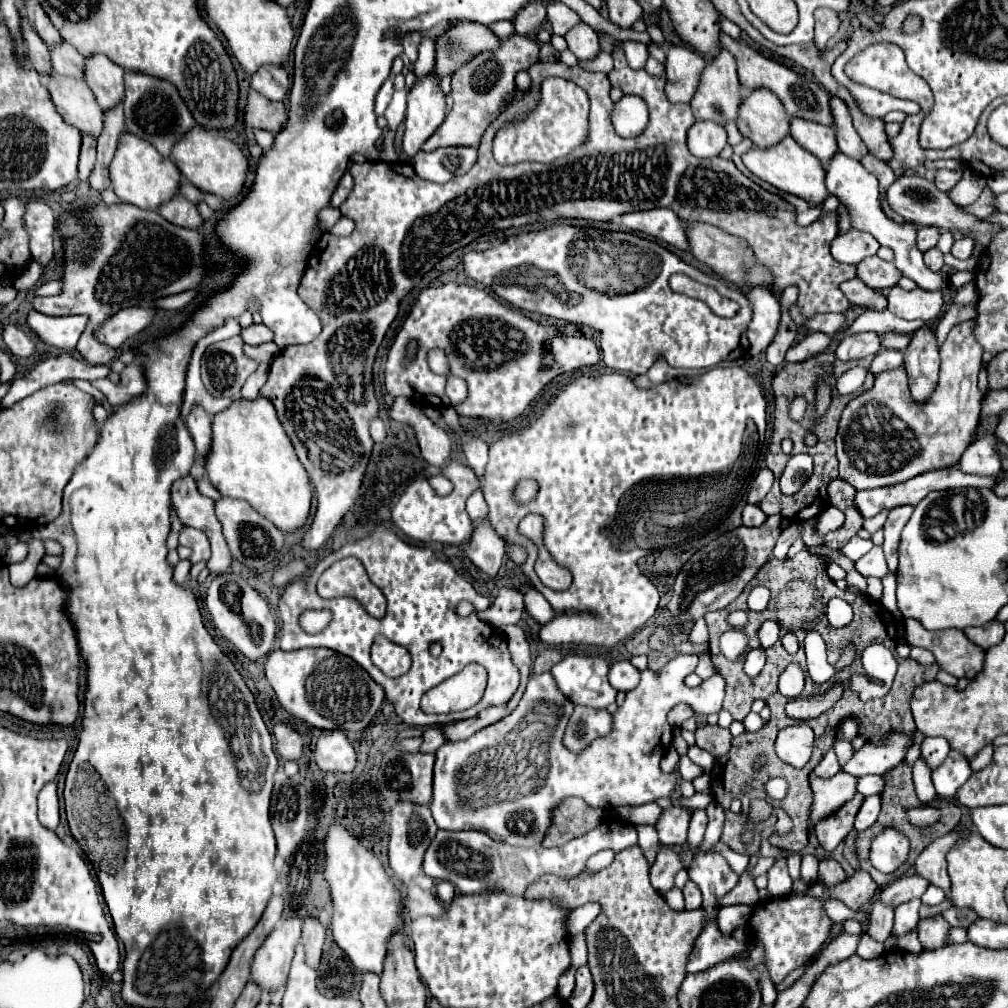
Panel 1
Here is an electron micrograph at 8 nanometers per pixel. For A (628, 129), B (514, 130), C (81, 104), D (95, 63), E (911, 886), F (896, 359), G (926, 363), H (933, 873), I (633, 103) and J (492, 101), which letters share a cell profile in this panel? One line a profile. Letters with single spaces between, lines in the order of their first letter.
A I
B
C
D
E
F
G
H
J

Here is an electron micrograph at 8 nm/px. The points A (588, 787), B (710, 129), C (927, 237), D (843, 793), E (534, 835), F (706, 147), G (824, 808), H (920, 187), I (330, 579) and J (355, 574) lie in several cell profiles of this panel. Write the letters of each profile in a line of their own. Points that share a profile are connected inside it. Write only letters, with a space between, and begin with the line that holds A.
A E
B F
C
D G
H
I J

